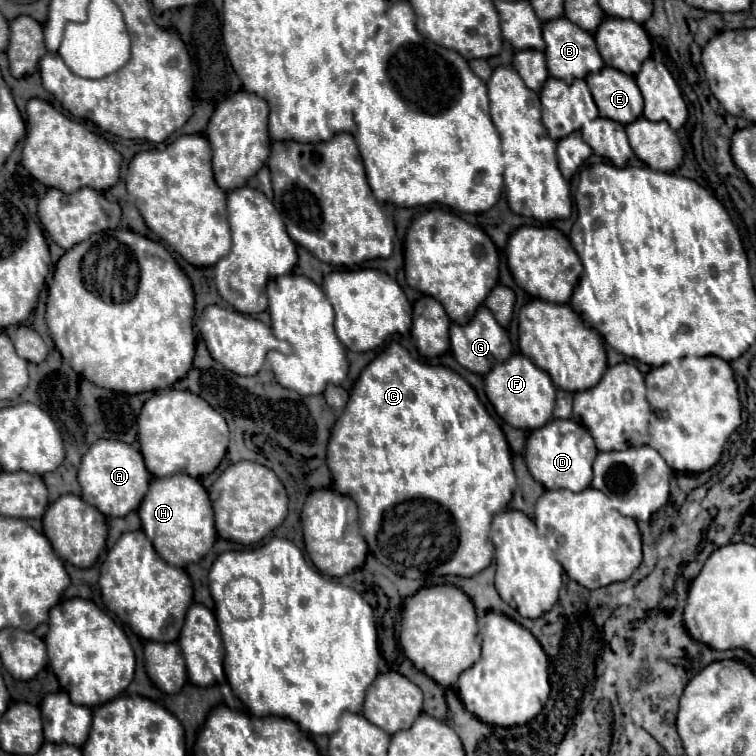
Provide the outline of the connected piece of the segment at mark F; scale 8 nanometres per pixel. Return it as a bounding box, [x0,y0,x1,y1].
[484,354,556,430]

